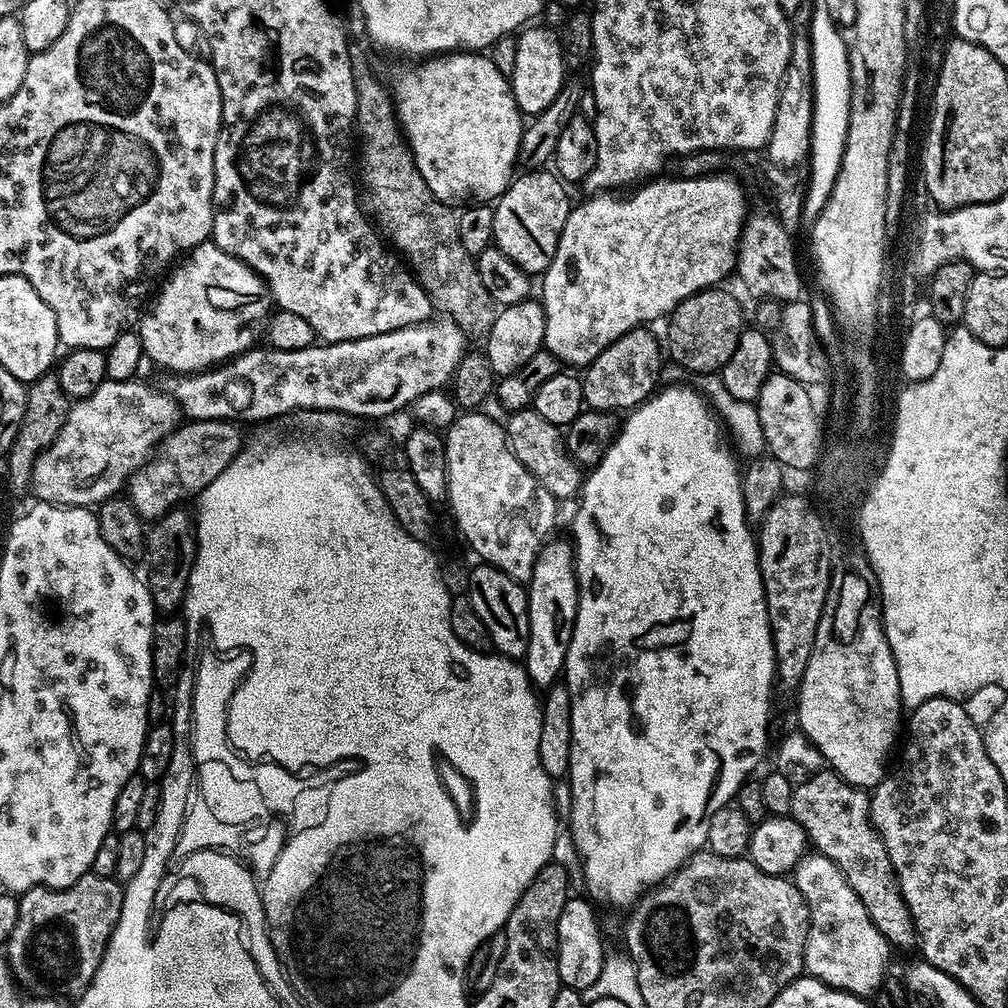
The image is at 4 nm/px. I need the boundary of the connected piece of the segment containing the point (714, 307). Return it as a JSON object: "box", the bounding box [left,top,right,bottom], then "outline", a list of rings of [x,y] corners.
{"box":[666,286,746,374],"outline":[[[717,286],[707,288],[701,292],[695,292],[690,298],[686,298],[667,317],[668,344],[666,340],[666,352],[672,355],[676,364],[681,364],[688,372],[700,372],[699,374],[716,374],[730,362],[734,354],[734,346],[738,346],[738,338],[746,331],[744,324],[744,312],[740,304],[727,292],[727,287]]]}

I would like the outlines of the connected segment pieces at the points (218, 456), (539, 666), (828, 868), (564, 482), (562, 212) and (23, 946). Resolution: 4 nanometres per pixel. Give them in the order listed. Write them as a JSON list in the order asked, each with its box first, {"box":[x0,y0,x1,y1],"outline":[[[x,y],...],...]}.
[{"box":[126,420,246,522],"outline":[[[188,420],[181,423],[179,428],[174,429],[156,447],[150,459],[128,479],[126,496],[136,507],[136,513],[145,521],[155,522],[172,508],[183,505],[187,496],[195,497],[203,488],[210,486],[210,482],[214,482],[214,478],[218,478],[218,474],[222,474],[222,470],[226,470],[226,466],[234,462],[234,458],[244,447],[246,437],[240,433],[240,428],[239,423],[231,420]]]},{"box":[522,538,578,690],"outline":[[[553,538],[545,544],[536,559],[532,578],[526,584],[530,638],[528,653],[522,660],[527,667],[528,677],[540,690],[547,690],[561,679],[566,650],[570,646],[570,634],[578,610],[574,548],[567,539],[564,540]]]},{"box":[794,854,890,997],"outline":[[[808,854],[796,865],[794,882],[808,907],[804,972],[831,988],[855,996],[875,997],[880,983],[889,975],[890,945],[878,926],[874,926],[870,914],[866,914],[866,906],[862,906],[842,870],[838,870],[830,858]]]},{"box":[507,406,585,502],"outline":[[[530,406],[511,413],[507,419],[508,445],[518,462],[522,462],[522,466],[526,466],[526,470],[530,470],[530,474],[534,474],[534,478],[538,478],[538,482],[546,486],[546,490],[550,490],[557,501],[564,502],[571,496],[573,499],[583,485],[585,473],[581,465],[569,456],[561,429],[546,422],[546,418],[542,418],[542,414],[538,414]]]},{"box":[494,170,570,274],"outline":[[[528,170],[517,175],[505,190],[504,195],[495,201],[494,234],[495,247],[510,258],[522,271],[529,274],[542,274],[550,266],[558,250],[558,238],[570,211],[565,181],[552,170]]]},{"box":[6,875,124,998],"outline":[[[87,875],[82,877],[78,883],[70,885],[68,888],[32,888],[19,897],[20,909],[18,910],[18,926],[14,926],[14,934],[9,938],[6,945],[6,959],[12,966],[12,975],[16,977],[16,983],[24,986],[29,984],[32,990],[47,990],[60,998],[79,998],[90,986],[90,982],[96,979],[96,972],[100,968],[100,963],[104,958],[104,951],[112,937],[114,926],[122,914],[124,905],[124,890],[121,881],[111,876]]]}]

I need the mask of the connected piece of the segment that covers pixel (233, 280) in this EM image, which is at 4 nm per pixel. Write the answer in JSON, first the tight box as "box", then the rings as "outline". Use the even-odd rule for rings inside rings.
{"box":[138,242,274,374],"outline":[[[211,242],[199,244],[197,248],[187,253],[167,273],[159,288],[155,293],[156,301],[155,296],[151,301],[152,309],[150,304],[138,321],[138,331],[145,357],[149,361],[153,360],[158,367],[165,368],[165,373],[168,374],[204,372],[208,368],[217,367],[227,360],[241,356],[249,348],[257,347],[259,340],[256,339],[259,336],[261,339],[266,321],[274,311],[272,295],[269,294],[264,279],[253,268],[246,266],[238,258],[226,254],[226,250]]]}

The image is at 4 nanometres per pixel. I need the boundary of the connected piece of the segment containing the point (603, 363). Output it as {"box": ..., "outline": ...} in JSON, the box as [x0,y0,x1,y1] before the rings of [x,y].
{"box":[582,327,662,414],"outline":[[[643,327],[622,334],[622,338],[606,346],[606,350],[602,350],[602,354],[598,354],[598,358],[594,358],[594,362],[583,369],[582,394],[585,405],[591,411],[620,414],[644,403],[657,391],[656,379],[660,376],[662,344],[656,341],[654,333],[648,331],[652,330]]]}

